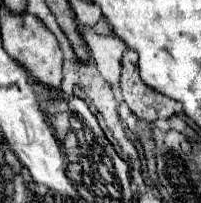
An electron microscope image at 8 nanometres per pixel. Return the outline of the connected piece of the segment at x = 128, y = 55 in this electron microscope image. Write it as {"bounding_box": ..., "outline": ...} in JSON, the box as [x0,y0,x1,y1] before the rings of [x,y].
{"bounding_box":[120,50,176,124],"outline":[[[126,50],[122,58],[122,78],[120,78],[122,96],[128,108],[144,122],[152,124],[158,118],[172,118],[176,114],[176,100],[154,92],[138,76],[138,54]]]}

